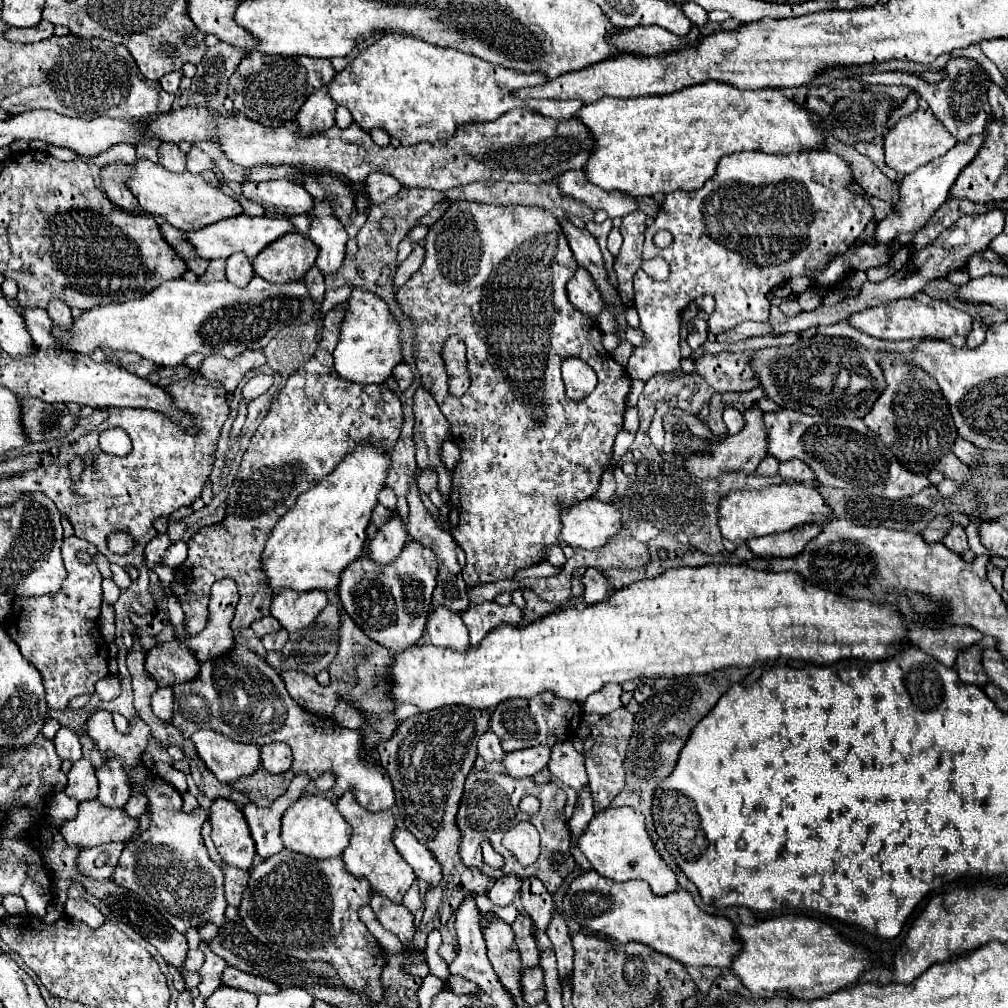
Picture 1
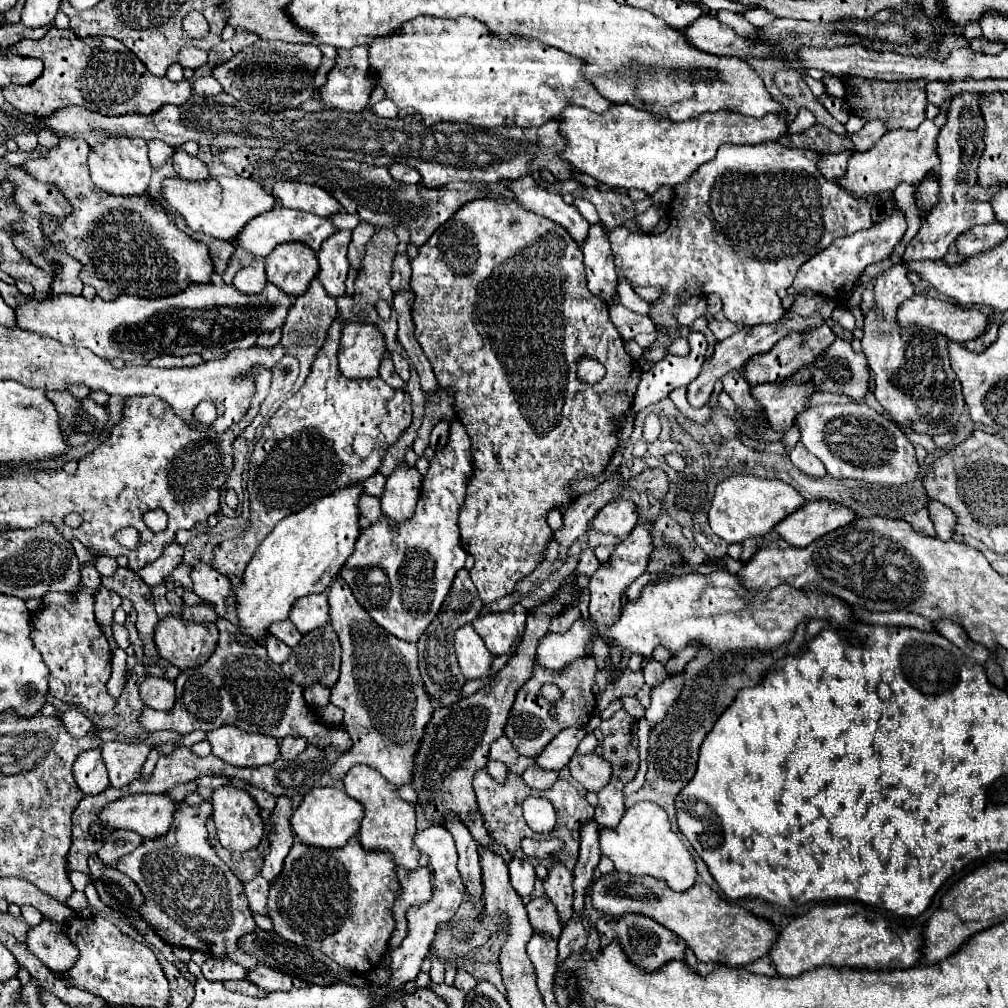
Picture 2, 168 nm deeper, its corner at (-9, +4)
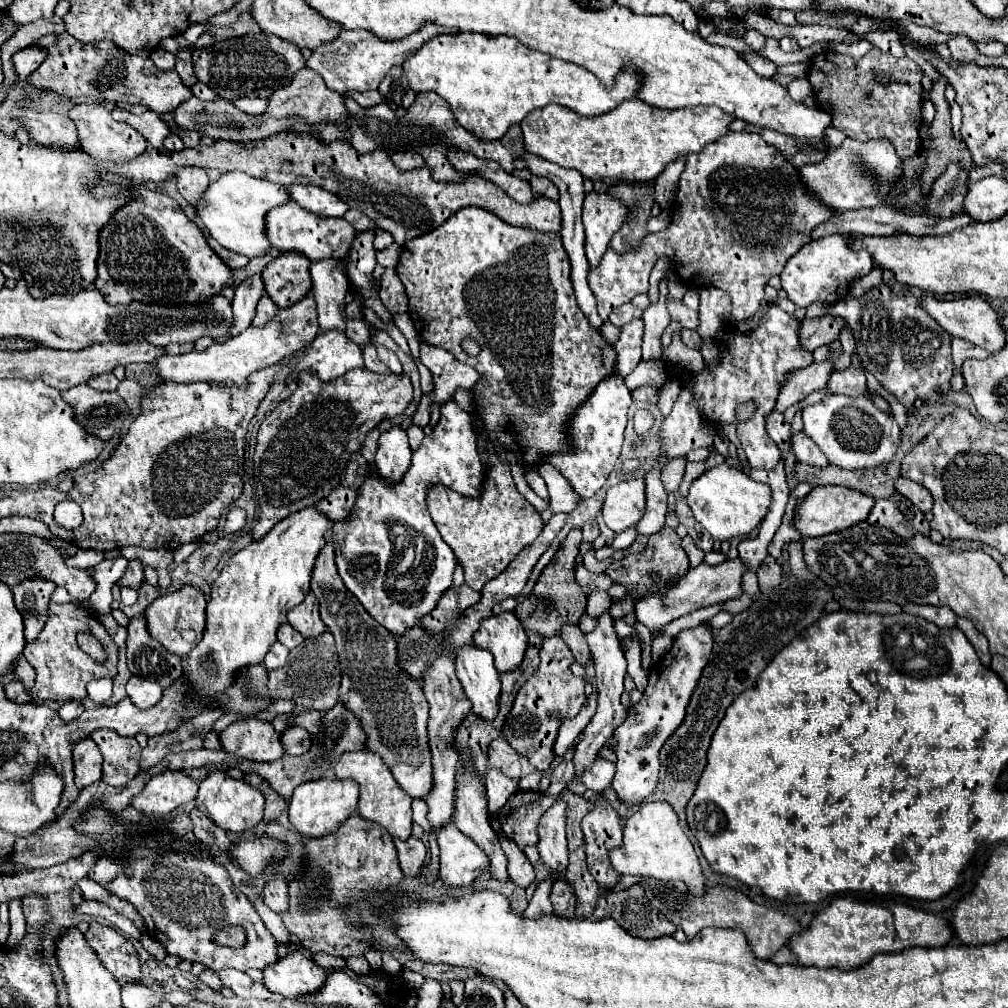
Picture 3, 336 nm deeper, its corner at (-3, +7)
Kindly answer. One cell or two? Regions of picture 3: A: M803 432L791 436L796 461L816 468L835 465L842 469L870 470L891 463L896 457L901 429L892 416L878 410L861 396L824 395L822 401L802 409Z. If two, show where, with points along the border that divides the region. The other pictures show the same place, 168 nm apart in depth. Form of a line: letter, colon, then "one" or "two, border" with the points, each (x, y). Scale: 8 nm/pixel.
A: two, border (802, 432), (821, 450), (829, 464)

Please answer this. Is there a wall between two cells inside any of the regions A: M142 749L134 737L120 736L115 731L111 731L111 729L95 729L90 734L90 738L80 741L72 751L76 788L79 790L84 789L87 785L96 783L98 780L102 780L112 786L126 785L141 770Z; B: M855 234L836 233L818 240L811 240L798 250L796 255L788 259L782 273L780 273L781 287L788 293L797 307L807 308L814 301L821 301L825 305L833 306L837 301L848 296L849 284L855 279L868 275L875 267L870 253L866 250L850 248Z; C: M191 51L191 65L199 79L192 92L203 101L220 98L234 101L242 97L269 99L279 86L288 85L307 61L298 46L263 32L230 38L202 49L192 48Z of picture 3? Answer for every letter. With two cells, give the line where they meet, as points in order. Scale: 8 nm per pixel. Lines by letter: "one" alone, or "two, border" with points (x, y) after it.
A: two, border (90, 737), (101, 754), (102, 779)
B: one
C: two, border (199, 81), (201, 80), (207, 84), (221, 97)

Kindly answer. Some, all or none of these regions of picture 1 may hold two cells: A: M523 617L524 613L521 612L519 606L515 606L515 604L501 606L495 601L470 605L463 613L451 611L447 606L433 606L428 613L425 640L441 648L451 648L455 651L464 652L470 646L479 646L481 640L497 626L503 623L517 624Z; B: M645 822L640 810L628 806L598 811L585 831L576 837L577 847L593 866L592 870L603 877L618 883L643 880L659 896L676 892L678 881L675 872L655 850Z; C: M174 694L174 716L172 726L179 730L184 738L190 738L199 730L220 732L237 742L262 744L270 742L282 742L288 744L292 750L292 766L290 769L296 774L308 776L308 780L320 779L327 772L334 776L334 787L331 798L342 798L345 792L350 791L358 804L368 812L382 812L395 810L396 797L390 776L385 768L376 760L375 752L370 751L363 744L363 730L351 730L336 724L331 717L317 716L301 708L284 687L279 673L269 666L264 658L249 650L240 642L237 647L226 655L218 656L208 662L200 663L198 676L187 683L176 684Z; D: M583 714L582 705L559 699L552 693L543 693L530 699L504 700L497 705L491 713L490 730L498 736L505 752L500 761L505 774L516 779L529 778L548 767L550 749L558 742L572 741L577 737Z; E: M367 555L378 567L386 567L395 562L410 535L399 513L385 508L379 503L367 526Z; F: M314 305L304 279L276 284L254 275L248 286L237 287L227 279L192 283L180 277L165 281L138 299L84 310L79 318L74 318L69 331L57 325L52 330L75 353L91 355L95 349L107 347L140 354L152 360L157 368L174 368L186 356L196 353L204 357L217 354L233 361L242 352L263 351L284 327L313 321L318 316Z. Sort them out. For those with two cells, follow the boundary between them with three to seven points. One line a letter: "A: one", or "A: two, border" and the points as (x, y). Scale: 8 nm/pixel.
A: two, border (460, 613), (460, 618), (467, 630), (470, 645)
B: one
C: one
D: two, border (549, 749), (546, 746), (538, 745), (505, 753)
E: two, border (395, 512), (389, 521), (382, 525), (369, 540)
F: one

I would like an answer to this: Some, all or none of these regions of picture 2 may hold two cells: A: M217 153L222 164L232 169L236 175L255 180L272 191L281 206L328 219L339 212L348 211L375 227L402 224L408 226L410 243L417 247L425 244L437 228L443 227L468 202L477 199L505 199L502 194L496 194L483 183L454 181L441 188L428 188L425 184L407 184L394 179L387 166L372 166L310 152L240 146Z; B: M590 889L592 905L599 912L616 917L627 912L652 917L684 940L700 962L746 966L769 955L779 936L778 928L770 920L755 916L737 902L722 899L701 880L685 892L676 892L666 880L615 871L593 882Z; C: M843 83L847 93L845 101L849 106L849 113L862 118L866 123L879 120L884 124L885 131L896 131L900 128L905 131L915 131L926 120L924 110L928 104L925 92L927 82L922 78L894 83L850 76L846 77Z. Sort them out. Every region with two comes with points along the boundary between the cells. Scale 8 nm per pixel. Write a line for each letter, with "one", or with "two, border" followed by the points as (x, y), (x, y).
A: two, border (270, 189), (277, 181), (282, 180), (320, 185), (337, 201), (343, 210)
B: one
C: one

